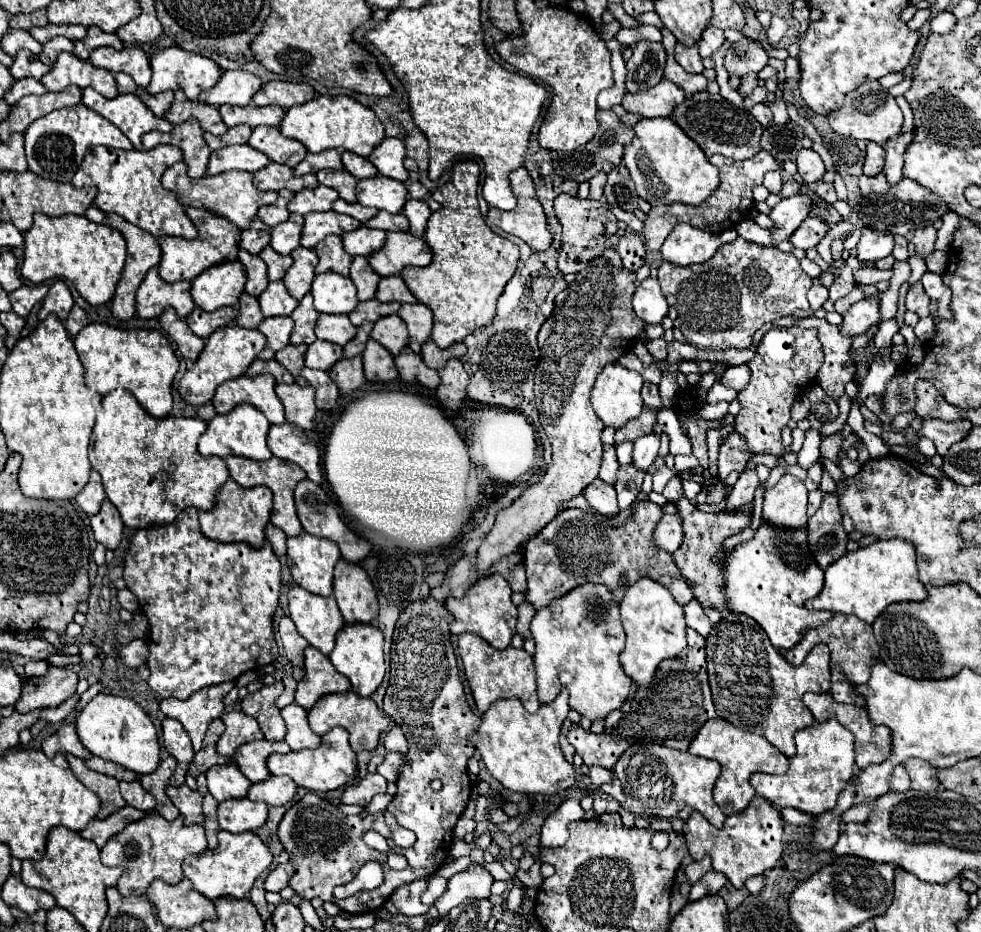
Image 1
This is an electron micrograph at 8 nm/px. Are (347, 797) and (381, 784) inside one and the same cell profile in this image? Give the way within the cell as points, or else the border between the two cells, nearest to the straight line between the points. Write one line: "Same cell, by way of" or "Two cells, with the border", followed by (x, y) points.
Same cell, by way of (365, 791)

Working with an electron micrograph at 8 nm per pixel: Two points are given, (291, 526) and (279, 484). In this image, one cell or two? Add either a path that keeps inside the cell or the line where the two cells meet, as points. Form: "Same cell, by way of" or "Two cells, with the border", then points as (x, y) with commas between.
Same cell, by way of (289, 508)

